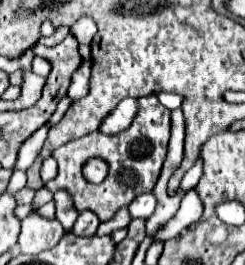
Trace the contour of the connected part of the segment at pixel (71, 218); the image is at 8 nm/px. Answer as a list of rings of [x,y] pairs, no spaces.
[[[60,190],[60,192],[54,194],[54,202],[56,202],[56,218],[58,218],[58,222],[62,222],[62,228],[66,232],[72,232],[72,226],[74,226],[74,222],[78,218],[78,212],[72,206],[70,196],[64,190]]]

